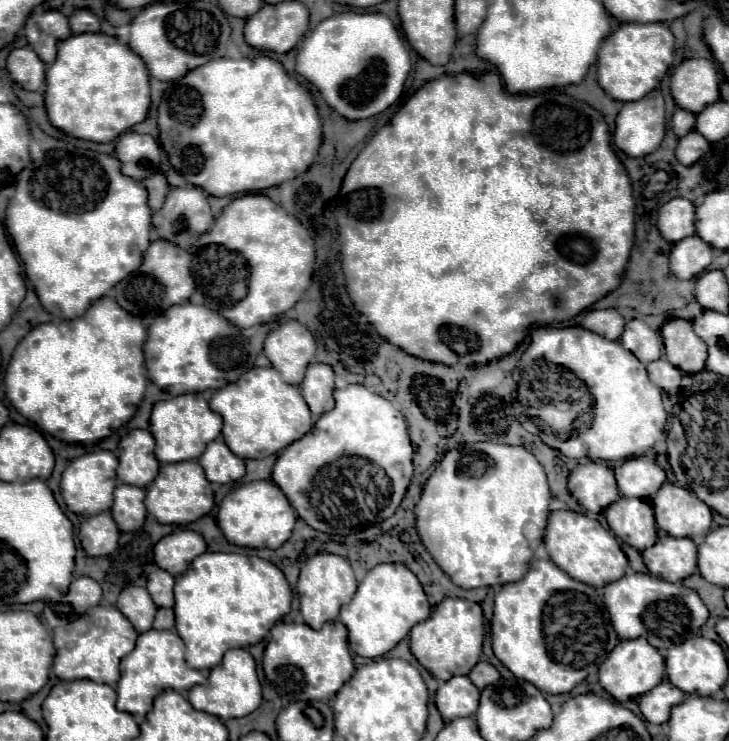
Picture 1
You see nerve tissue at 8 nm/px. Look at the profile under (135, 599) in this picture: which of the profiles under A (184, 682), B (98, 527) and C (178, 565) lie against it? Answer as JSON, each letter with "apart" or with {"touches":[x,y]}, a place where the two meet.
{"A":{"touches":[145,631]},"B":"apart","C":"apart"}

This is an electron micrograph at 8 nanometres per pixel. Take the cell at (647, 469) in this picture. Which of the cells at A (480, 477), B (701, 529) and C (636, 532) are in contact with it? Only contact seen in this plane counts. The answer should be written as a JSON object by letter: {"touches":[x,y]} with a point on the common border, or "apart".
{"A":"apart","B":{"touches":[659,488]},"C":{"touches":[632,497]}}

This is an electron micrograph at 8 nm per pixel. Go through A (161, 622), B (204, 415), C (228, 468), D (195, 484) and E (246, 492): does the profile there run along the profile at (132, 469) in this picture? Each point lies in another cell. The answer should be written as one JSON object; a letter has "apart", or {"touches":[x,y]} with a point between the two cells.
{"A":"apart","B":{"touches":[154,447]},"C":"apart","D":{"touches":[155,476]},"E":"apart"}

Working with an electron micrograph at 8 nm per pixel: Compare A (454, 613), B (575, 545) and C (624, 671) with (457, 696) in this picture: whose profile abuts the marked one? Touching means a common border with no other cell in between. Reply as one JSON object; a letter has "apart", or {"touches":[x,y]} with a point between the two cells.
{"A":{"touches":[453,676]},"B":"apart","C":"apart"}

